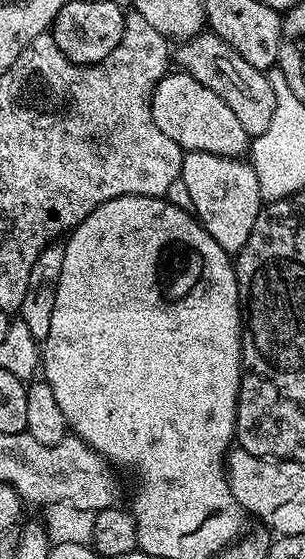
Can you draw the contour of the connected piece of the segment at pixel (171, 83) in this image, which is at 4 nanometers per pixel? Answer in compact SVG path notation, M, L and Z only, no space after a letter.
M171 71L160 79L150 100L152 119L172 143L179 145L186 153L211 153L221 157L241 158L249 150L252 139L240 127L240 119L232 112L232 107L216 95L204 83L196 83L192 75L181 71Z

